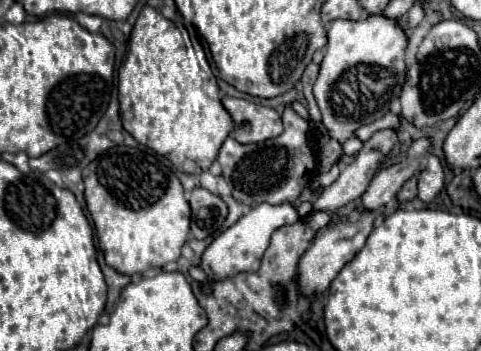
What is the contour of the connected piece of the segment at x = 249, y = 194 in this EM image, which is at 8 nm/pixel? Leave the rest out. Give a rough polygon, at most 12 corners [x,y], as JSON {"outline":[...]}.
{"outline":[[287,106],[283,134],[227,138],[217,162],[233,198],[295,202],[317,174],[309,124]]}

